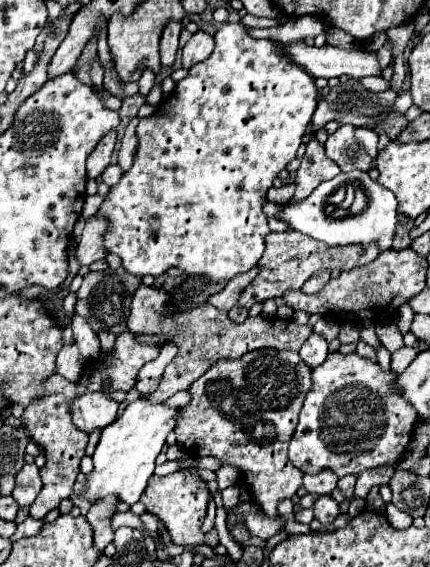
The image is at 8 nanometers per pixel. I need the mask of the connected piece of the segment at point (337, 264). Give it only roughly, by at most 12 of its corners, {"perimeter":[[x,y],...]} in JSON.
{"perimeter":[[299,231],[269,233],[259,275],[229,317],[301,289],[317,271],[371,263],[379,249],[329,247]]}

